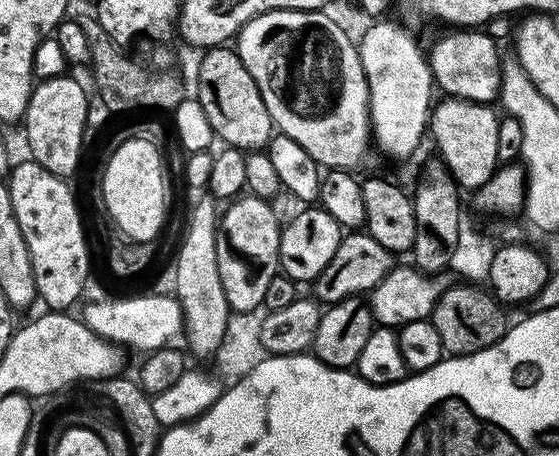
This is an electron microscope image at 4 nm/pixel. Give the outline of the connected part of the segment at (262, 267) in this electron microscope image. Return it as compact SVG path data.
M241 195L230 200L220 214L217 234L219 279L233 313L255 311L255 307L264 305L271 279L279 276L279 239L283 225L280 220L277 222L277 213L271 206L261 197Z

